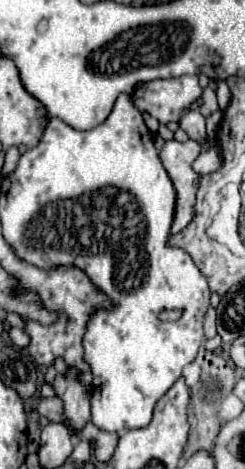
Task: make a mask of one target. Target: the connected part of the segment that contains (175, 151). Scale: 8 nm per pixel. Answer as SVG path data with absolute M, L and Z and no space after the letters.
M170 139L164 143L160 151L160 159L174 183L178 197L172 235L180 233L190 223L190 219L194 219L194 199L196 199L200 175L192 169L192 163L196 161L198 155L200 155L200 145L192 139L186 143Z

